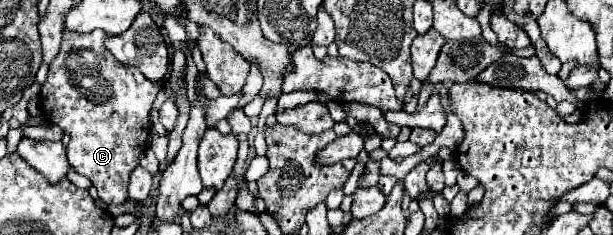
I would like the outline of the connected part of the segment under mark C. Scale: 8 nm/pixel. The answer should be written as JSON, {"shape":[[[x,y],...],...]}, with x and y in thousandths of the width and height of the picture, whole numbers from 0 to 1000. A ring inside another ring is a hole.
{"shape":[[[106,128],[100,213],[80,281],[73,357],[67,357],[64,426],[73,502],[116,579],[109,621],[113,698],[152,774],[171,868],[201,868],[210,740],[240,630],[243,468],[259,357],[237,340],[220,281],[191,264],[168,196],[168,162],[168,136],[129,145]]]}

